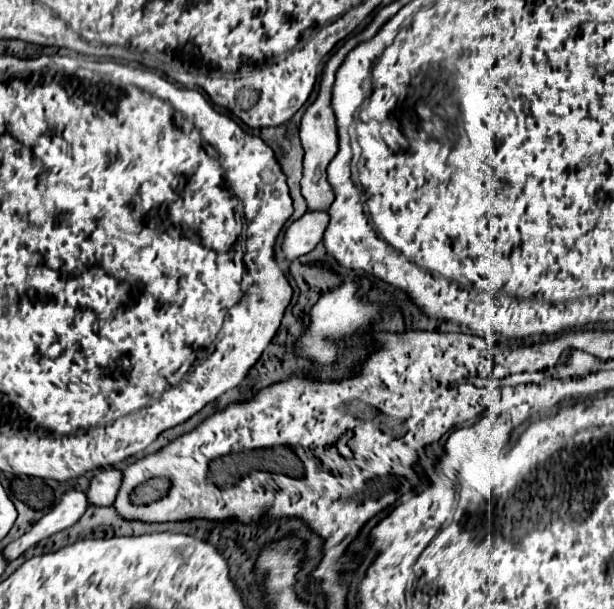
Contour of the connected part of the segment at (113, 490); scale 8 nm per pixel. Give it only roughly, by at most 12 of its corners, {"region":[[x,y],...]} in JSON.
{"region":[[114,467],[94,475],[86,491],[92,505],[112,505],[122,471]]}

